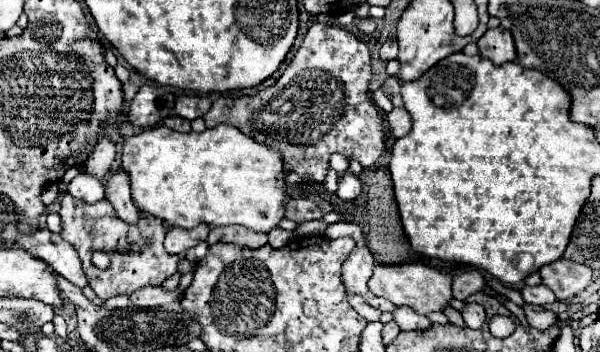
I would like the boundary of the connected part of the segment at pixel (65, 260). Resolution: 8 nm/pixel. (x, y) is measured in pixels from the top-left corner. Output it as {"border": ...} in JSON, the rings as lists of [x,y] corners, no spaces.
{"border":[[[40,229],[34,235],[22,235],[18,243],[22,245],[22,249],[28,249],[36,257],[44,259],[56,273],[66,277],[70,283],[78,287],[88,285],[76,249],[70,243],[66,243],[60,235],[50,233],[48,229]]]}

